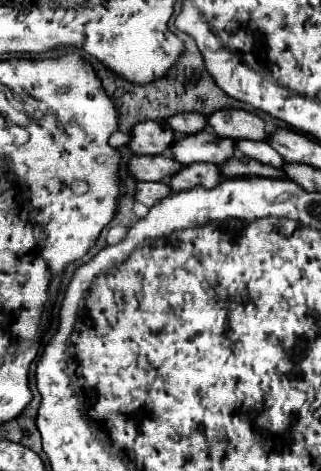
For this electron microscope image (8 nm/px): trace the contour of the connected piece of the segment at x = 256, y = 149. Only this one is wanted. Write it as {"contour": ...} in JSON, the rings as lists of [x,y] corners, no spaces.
{"contour":[[[237,141],[235,147],[241,155],[263,161],[265,165],[273,165],[277,169],[283,169],[283,165],[285,165],[285,159],[265,141]]]}

